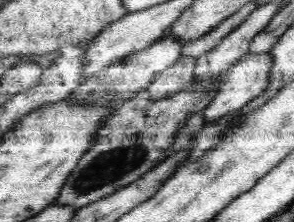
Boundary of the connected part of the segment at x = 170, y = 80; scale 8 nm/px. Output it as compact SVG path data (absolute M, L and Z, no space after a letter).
M180 56L170 68L162 70L156 78L153 78L146 90L146 95L151 98L166 98L175 91L182 90L193 80L193 70L196 66L196 58L184 58Z

